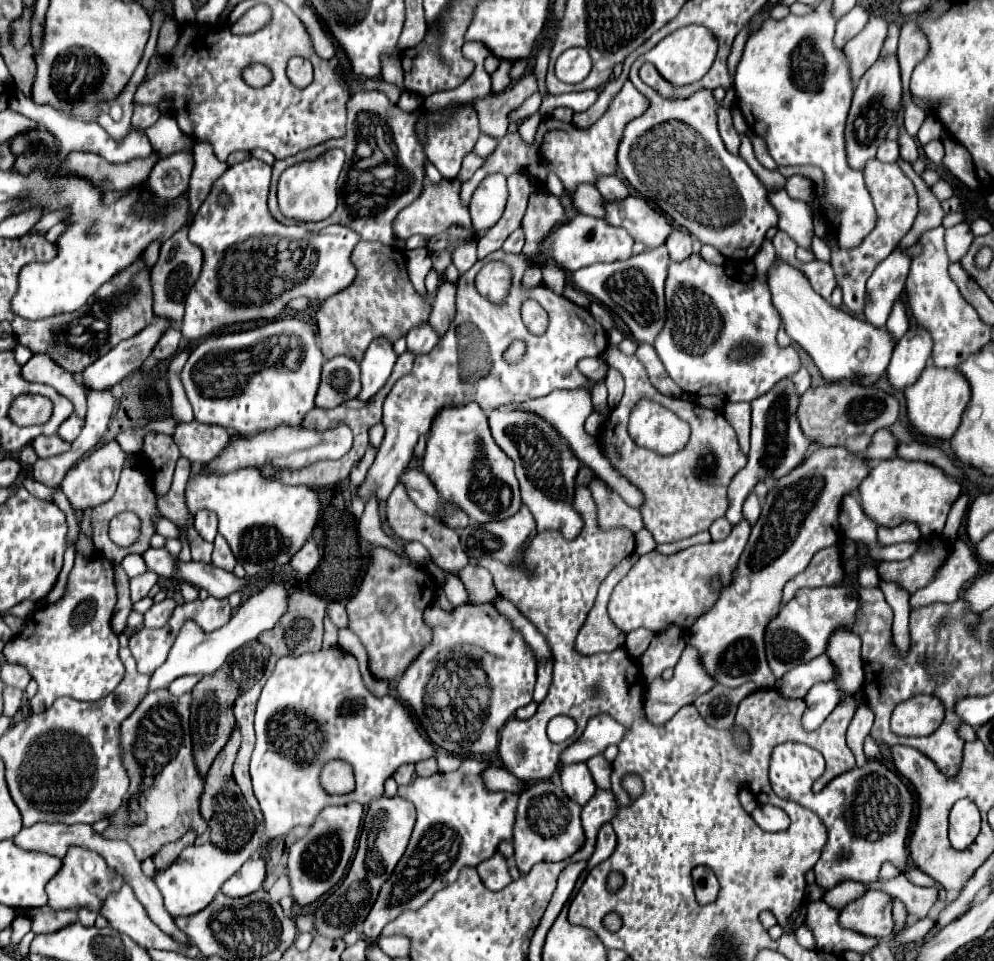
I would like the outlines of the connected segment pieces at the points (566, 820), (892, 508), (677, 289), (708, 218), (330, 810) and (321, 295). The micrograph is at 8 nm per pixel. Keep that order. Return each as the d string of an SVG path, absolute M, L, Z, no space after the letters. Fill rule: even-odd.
M551 780L527 788L519 796L517 822L513 830L517 868L523 874L527 874L537 862L559 862L573 856L585 842L579 814L581 806L577 802L571 802L571 798L567 798L563 788L557 788Z
M893 458L877 462L869 470L867 478L863 478L857 492L865 516L875 524L893 528L901 522L913 522L919 526L921 536L929 538L933 534L941 534L947 514L961 492L961 486L957 482L949 482L945 472L933 464Z
M691 254L685 262L671 262L665 282L665 302L665 326L659 338L655 338L653 348L671 380L693 396L713 394L725 402L751 402L779 380L795 374L801 366L793 346L781 348L775 342L781 318L775 306L771 306L771 292L765 280L747 276L737 266L715 266L699 254ZM737 344L751 344L755 354L729 360L727 356Z
M641 82L641 94L649 100L649 108L625 128L623 140L619 144L621 174L637 192L641 192L647 200L653 200L701 244L717 248L723 256L735 262L749 262L763 244L767 230L777 226L779 214L771 206L765 186L747 166L747 162L743 162L741 156L729 154L723 146L723 140L717 132L719 106L711 90L699 90L687 100L663 100L653 88Z
M349 802L345 806L327 806L319 812L307 836L297 840L289 848L287 872L291 882L291 896L299 906L313 904L343 878L355 848L361 816L363 816L363 806L357 802Z
M249 158L249 160L245 160L245 162L239 162L239 164L235 164L235 166L229 166L227 172L215 180L211 194L207 196L207 200L205 200L205 202L201 204L201 208L197 210L195 220L193 220L193 224L191 224L191 228L189 228L189 240L203 250L203 268L201 268L201 274L199 274L199 278L197 278L197 282L195 282L195 286L189 290L187 304L185 304L185 318L183 318L183 324L181 324L181 334L183 334L187 340L195 342L195 340L199 340L199 338L209 336L213 330L217 330L217 328L221 328L221 326L229 326L229 324L237 324L237 322L259 320L259 318L271 318L271 320L273 320L273 318L277 318L277 314L285 308L285 304L287 304L289 300L297 298L297 296L307 296L307 298L311 298L311 300L327 300L329 296L345 290L345 288L355 280L357 270L355 270L355 264L351 262L351 254L353 254L355 246L357 246L359 240L361 240L359 234L355 234L355 232L353 232L351 228L347 228L347 226L327 226L327 228L323 228L319 234L309 234L303 226L285 226L285 224L277 222L277 220L271 216L269 208L267 208L269 184L271 184L271 166L265 164L265 162L261 162L261 160L257 160L257 158ZM221 192L225 192L227 198L229 198L225 204L219 204Z

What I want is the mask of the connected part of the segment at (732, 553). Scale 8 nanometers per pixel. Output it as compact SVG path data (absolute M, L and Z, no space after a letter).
M741 520L729 538L721 542L697 544L687 550L681 550L673 556L663 556L657 550L641 556L629 574L615 586L611 600L609 600L609 616L611 620L627 634L635 628L649 628L659 632L671 624L679 624L683 632L715 604L721 592L713 592L709 588L711 578L717 578L728 586L731 582L732 572L737 567L739 556L749 540L751 526Z

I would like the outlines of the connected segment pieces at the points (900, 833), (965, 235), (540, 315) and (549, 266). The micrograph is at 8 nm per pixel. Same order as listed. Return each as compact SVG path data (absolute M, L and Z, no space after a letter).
M869 760L863 768L853 768L833 778L819 794L813 796L813 804L809 810L819 814L819 820L823 822L823 826L827 826L827 844L823 846L823 854L813 868L817 884L825 890L837 886L843 880L877 882L879 868L885 860L891 860L901 872L907 868L907 834L913 818L913 796L903 780L895 772L885 768L879 760Z
M967 222L947 228L945 230L945 250L947 250L949 262L959 262L963 258L963 254L969 250L971 240L973 240L973 234L971 234Z
M527 300L521 308L521 314L523 314L523 322L531 334L543 334L547 330L549 318L535 300Z
M551 260L543 262L541 266L544 267L543 282L545 282L545 286L549 286L555 294L563 294L563 284L565 284L567 272L559 270L559 266Z

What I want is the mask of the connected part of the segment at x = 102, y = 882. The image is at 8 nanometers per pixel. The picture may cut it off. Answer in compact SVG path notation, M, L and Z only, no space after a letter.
M73 846L67 850L67 854L63 856L61 862L63 862L63 866L59 868L59 874L55 874L55 878L51 878L51 882L45 888L51 908L65 910L65 908L89 906L95 912L99 912L107 894L119 890L123 884L123 878L117 872L113 874L113 870L107 866L107 862L99 854L95 854L93 850Z

